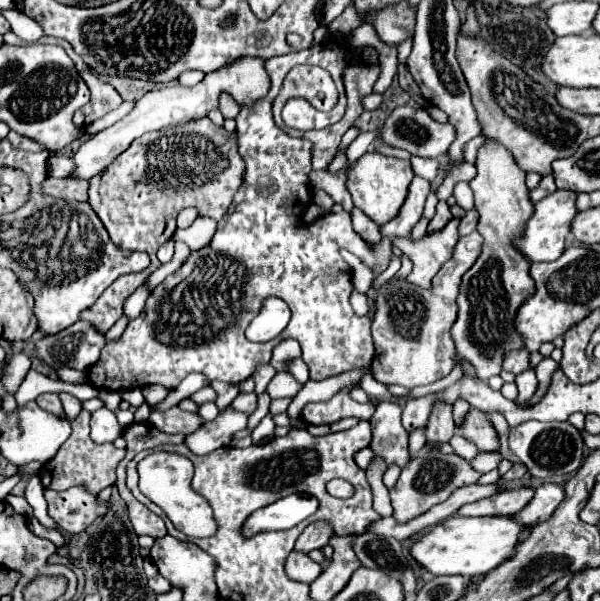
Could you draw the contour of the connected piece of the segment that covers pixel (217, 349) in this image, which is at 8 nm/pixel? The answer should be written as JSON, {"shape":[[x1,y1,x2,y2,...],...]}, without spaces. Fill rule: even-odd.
{"shape":[[315,45,305,51,295,51,289,55,273,57,265,63,267,73,271,75,271,91,267,93,265,99,261,99,255,107,251,109,241,109,237,115,237,143,239,143,239,155,247,163,245,179,239,191,235,193,233,205,229,207,225,219,217,223,217,233,213,241,203,247,201,251,193,251,189,261,169,275,161,285,157,285,141,315,133,321,129,321,125,333,109,341,103,351,99,361,87,371,87,379,93,387,97,389,109,389,109,391,125,391,133,387,143,387,149,383,163,385,165,389,173,391,189,373,203,373,209,383,213,381,227,381,227,383,241,383,247,379,255,365,259,363,269,363,271,361,271,351,273,347,287,337,293,337,299,341,303,349,303,361,311,369,311,379,321,381,333,375,341,375,351,369,363,369,373,361,373,341,371,341,371,319,355,315,355,311,349,305,349,295,351,295,351,275,349,275,349,265,343,261,339,255,339,249,345,247,351,253,357,253,357,257,373,271,381,273,387,269,389,255,391,255,391,239,383,239,375,249,369,249,367,243,357,235,352,226,351,217,342,210,338,213,327,213,309,225,299,227,301,215,305,207,311,201,311,191,309,191,309,173,311,173,311,141,307,139,293,139,285,131,281,131,275,121,273,121,273,101,289,73,295,65,317,65,321,69,327,69,333,79,337,79,339,85,339,101,329,113,315,111,305,99,289,99,287,105,283,107,283,121,289,127,297,127,301,131,307,129,323,129,327,125,337,123,347,107,347,97,345,97,345,87,343,87,343,53,339,49],[267,295,275,295,285,299,285,303,291,309,291,321,281,331,277,339,271,339,267,343,251,343,247,341,245,329,249,321,257,315,261,301]]}

